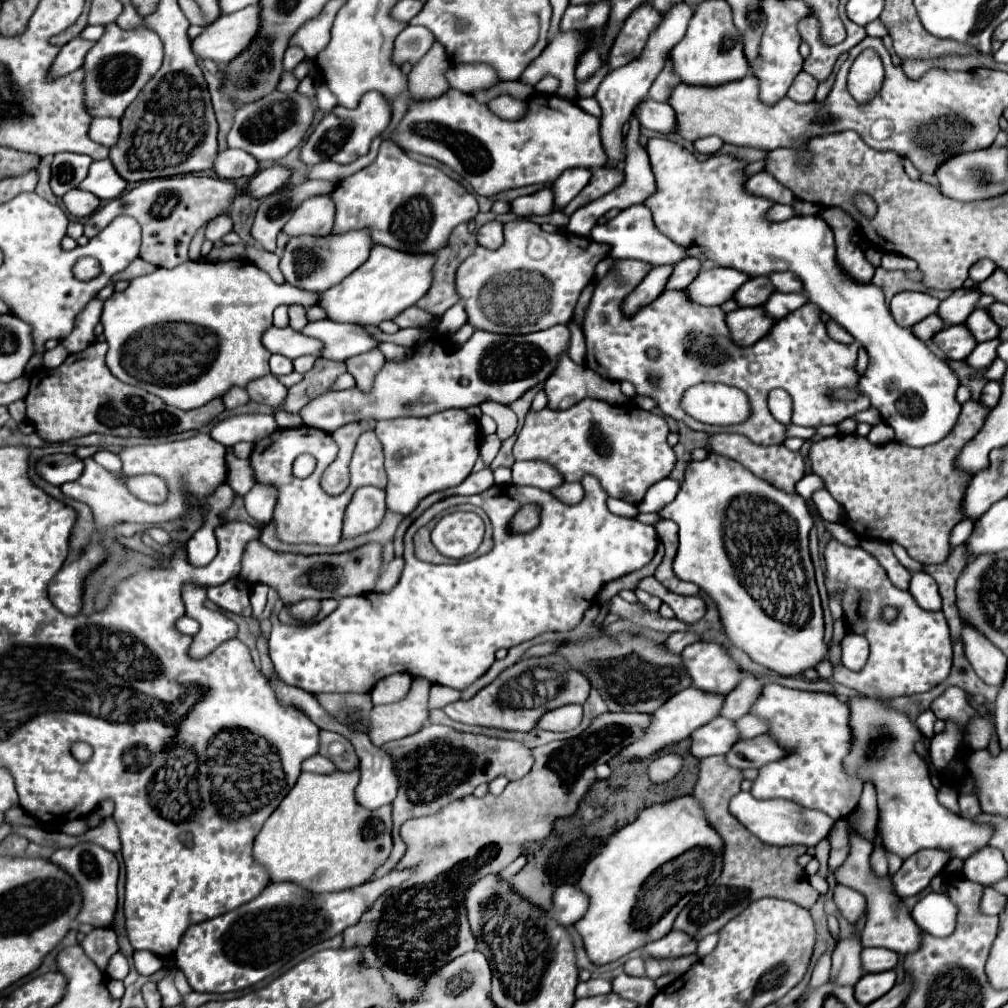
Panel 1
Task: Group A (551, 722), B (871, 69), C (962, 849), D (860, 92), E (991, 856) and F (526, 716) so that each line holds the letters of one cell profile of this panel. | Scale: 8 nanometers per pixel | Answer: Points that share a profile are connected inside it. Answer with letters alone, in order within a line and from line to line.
A
B D
C
E
F

